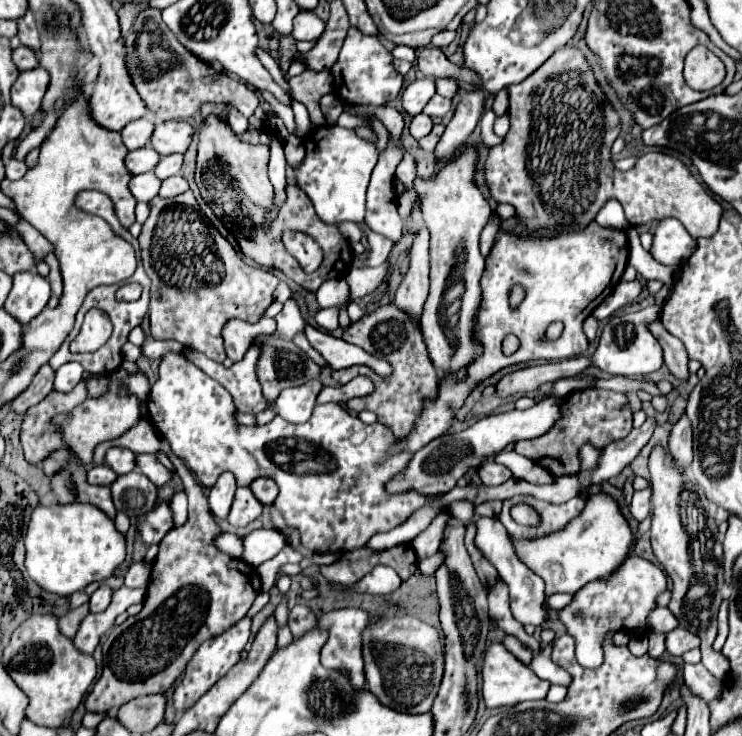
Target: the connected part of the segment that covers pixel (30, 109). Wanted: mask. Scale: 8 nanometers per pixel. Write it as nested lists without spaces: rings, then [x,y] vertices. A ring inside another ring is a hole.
[[[41,66],[33,70],[19,72],[15,84],[11,86],[11,100],[15,106],[21,108],[21,112],[29,118],[41,108],[41,100],[49,86],[49,72]]]

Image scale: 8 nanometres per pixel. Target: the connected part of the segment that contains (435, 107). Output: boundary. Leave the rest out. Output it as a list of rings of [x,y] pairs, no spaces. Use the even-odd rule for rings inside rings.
[[[435,94],[435,96],[427,102],[427,106],[423,108],[423,114],[435,118],[435,116],[445,116],[449,110],[451,110],[451,100]]]

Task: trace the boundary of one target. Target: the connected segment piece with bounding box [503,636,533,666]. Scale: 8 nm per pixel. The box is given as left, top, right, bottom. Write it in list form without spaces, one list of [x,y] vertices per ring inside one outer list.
[[[505,636],[503,644],[505,644],[505,648],[507,648],[515,658],[519,658],[523,664],[527,664],[527,666],[531,664],[531,658],[533,658],[531,648],[525,646],[525,644],[521,644],[515,636]]]

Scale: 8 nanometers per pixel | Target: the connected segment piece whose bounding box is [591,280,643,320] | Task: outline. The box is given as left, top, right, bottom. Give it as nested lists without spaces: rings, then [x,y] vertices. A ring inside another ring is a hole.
[[[639,280],[619,282],[619,284],[615,286],[615,290],[611,292],[611,296],[607,296],[607,300],[603,300],[603,304],[599,304],[599,306],[593,310],[591,316],[595,316],[597,320],[607,318],[611,312],[615,312],[615,310],[627,306],[629,302],[633,302],[633,300],[639,296],[641,288],[643,288],[643,286],[639,284]]]

